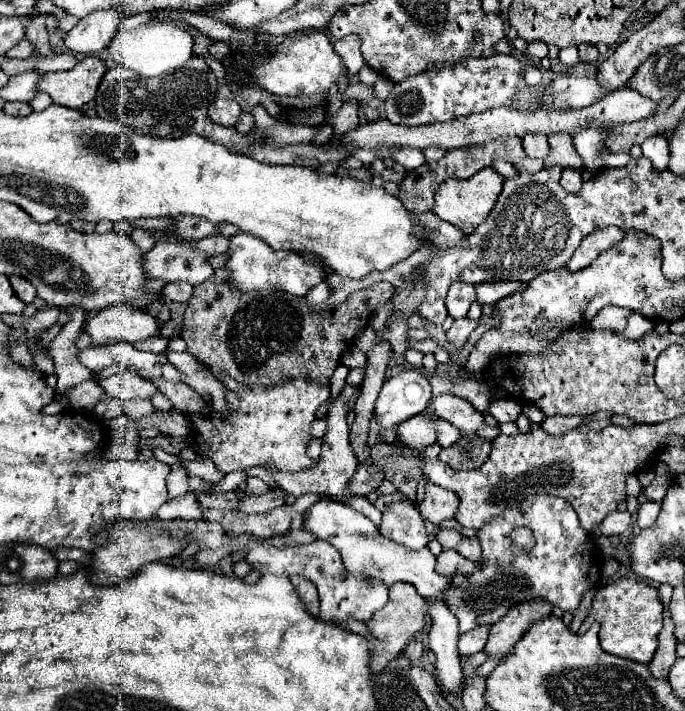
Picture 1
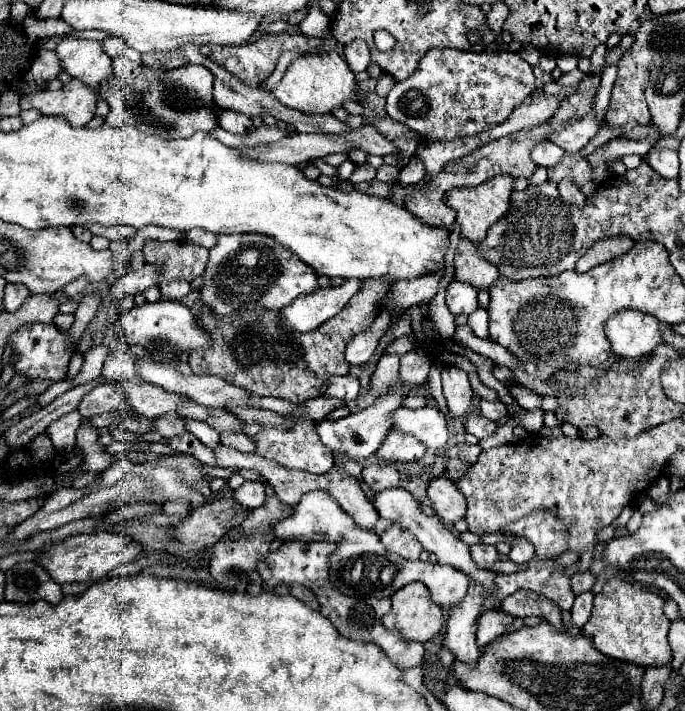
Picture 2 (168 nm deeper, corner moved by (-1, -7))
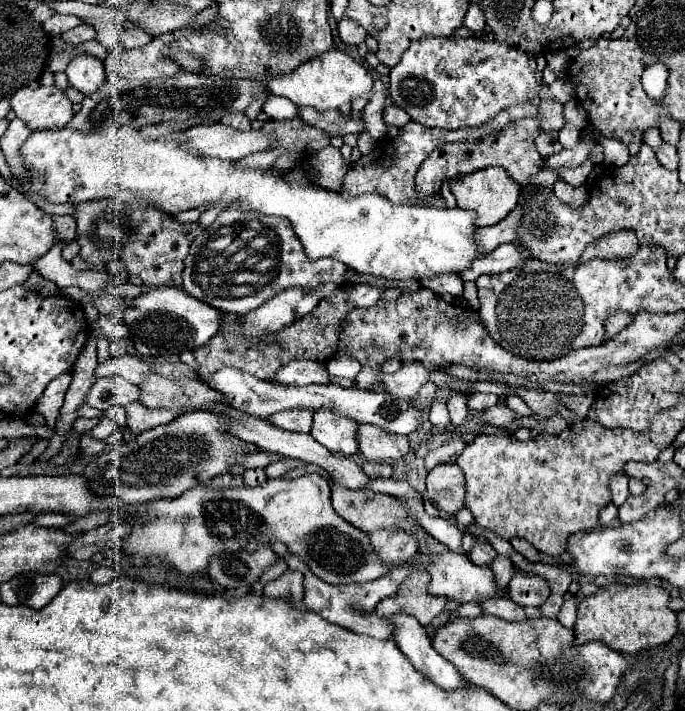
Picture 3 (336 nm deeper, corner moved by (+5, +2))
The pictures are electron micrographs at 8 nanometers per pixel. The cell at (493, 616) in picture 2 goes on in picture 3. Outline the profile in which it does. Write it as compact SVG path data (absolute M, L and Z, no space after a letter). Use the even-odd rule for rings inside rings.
M494 597L494 599L488 599L488 601L482 603L482 609L484 609L484 613L496 615L496 617L506 619L506 621L522 621L522 619L526 619L524 607L516 605L516 603L510 601L508 597ZM518 609L520 609L520 617L518 617Z

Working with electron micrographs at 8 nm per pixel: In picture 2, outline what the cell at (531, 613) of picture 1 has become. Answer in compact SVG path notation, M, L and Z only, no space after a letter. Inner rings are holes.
M530 590L514 592L500 604L500 610L510 614L512 618L540 616L540 618L548 620L550 624L554 624L556 628L562 628L562 616L560 616L562 610L548 598L542 598L540 594L534 594Z

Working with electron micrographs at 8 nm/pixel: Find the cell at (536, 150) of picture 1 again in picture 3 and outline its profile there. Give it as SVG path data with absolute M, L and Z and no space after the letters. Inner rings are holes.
M542 131L536 137L536 147L538 147L538 153L542 157L550 157L554 153L560 153L562 145L558 141L558 131Z

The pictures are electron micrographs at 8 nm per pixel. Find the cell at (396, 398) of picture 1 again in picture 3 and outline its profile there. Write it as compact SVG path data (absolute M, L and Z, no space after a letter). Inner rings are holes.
M320 409L314 411L310 435L330 453L342 453L348 457L358 451L356 425L358 423L348 417L340 417L338 413L332 413L328 409Z

